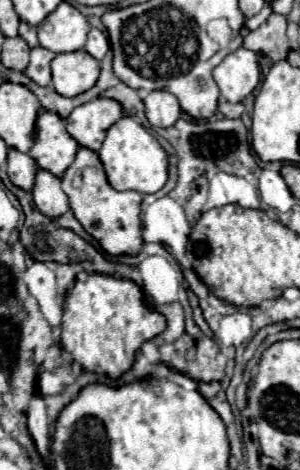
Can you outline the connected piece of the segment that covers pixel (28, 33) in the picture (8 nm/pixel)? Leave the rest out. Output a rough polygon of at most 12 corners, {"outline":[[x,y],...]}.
{"outline":[[21,22],[19,36],[29,48],[39,46],[37,28]]}

